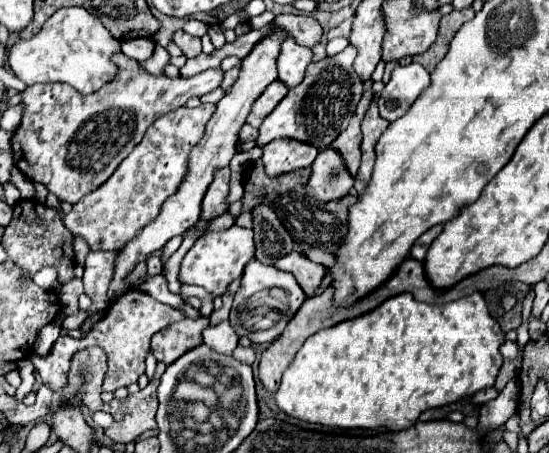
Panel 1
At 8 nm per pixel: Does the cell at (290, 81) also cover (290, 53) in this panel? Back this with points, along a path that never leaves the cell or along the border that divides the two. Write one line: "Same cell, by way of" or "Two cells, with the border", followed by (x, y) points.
Same cell, by way of (291, 79)

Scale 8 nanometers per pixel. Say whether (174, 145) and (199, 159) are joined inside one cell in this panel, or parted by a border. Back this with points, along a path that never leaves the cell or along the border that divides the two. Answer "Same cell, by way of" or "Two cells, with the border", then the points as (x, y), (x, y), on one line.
Two cells, with the border (175, 191), (183, 182), (183, 177), (185, 177), (187, 172), (189, 155), (193, 147), (200, 141), (205, 127), (210, 120)

